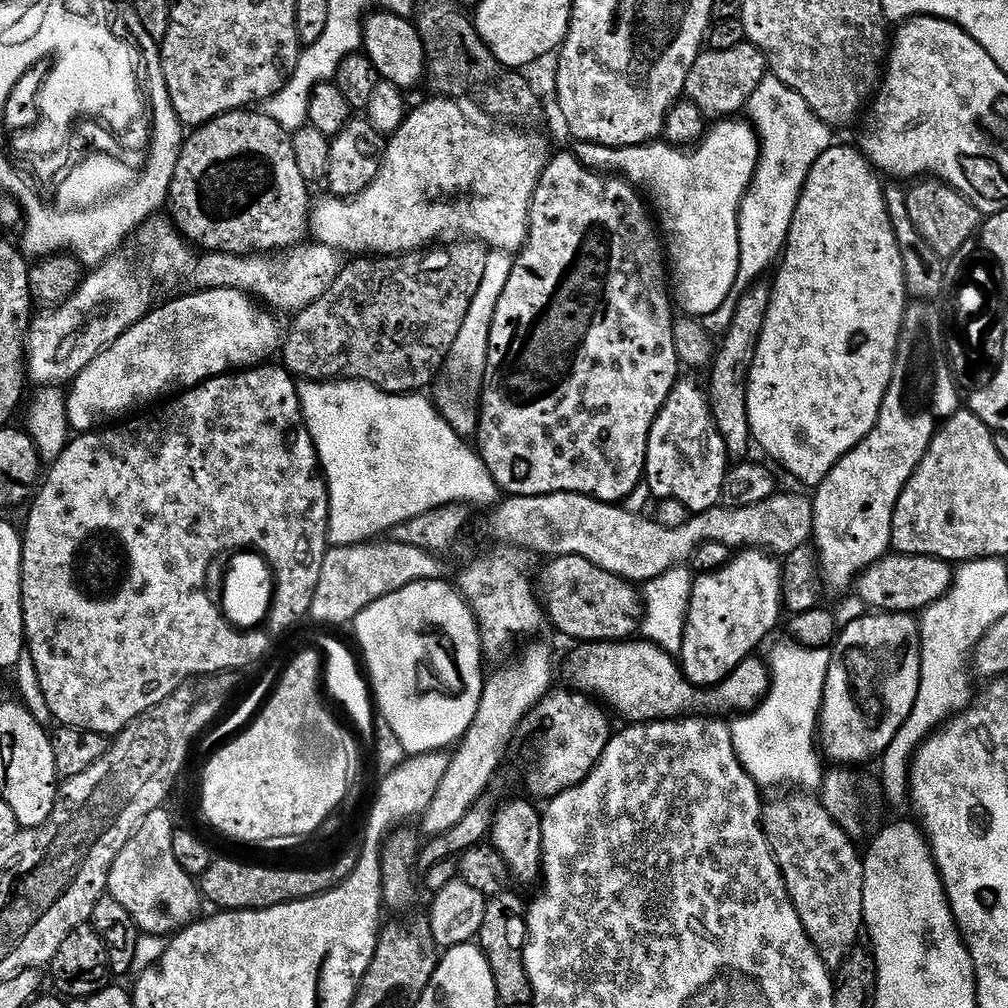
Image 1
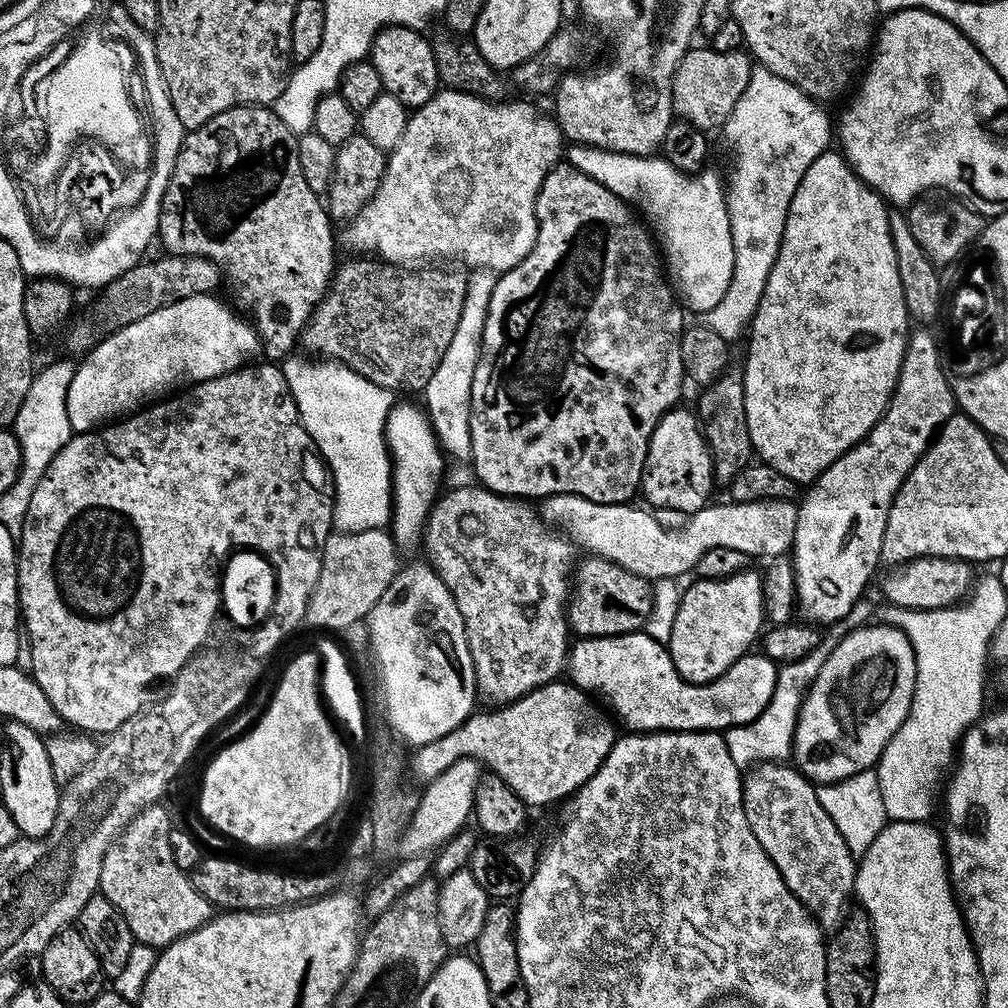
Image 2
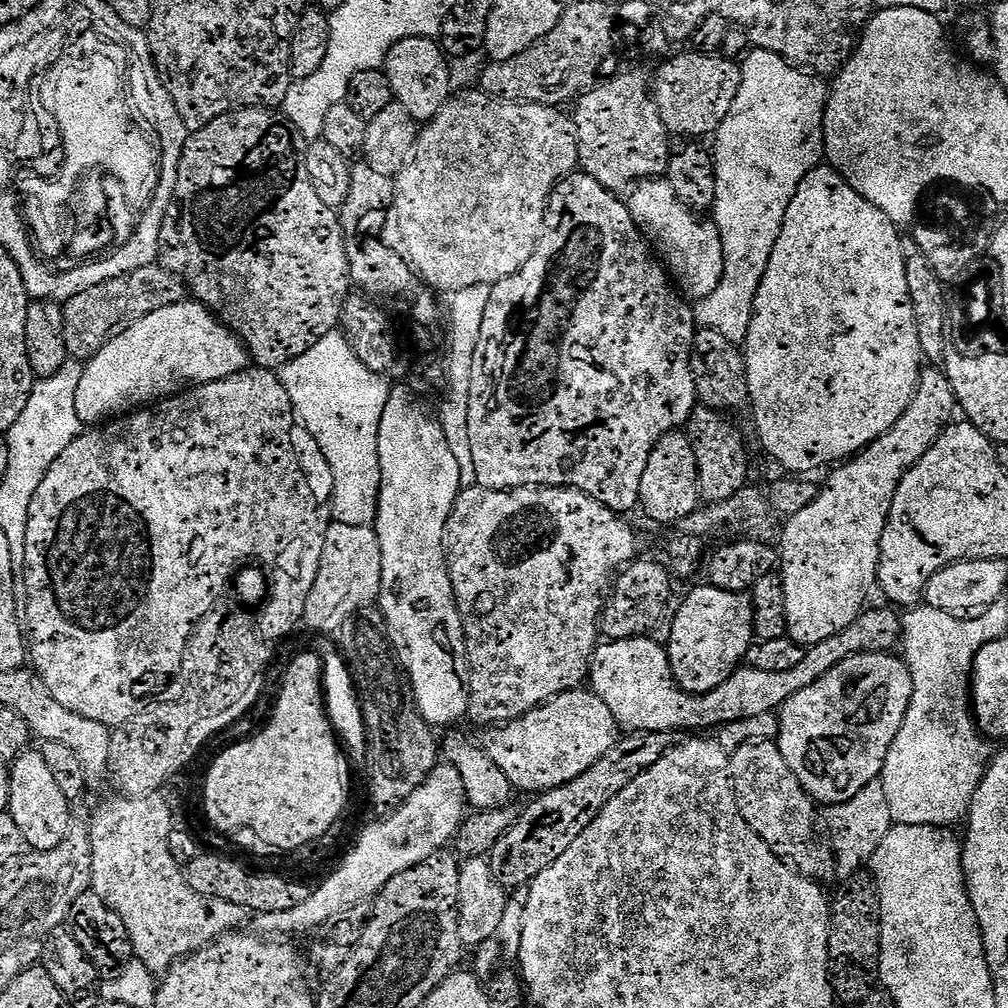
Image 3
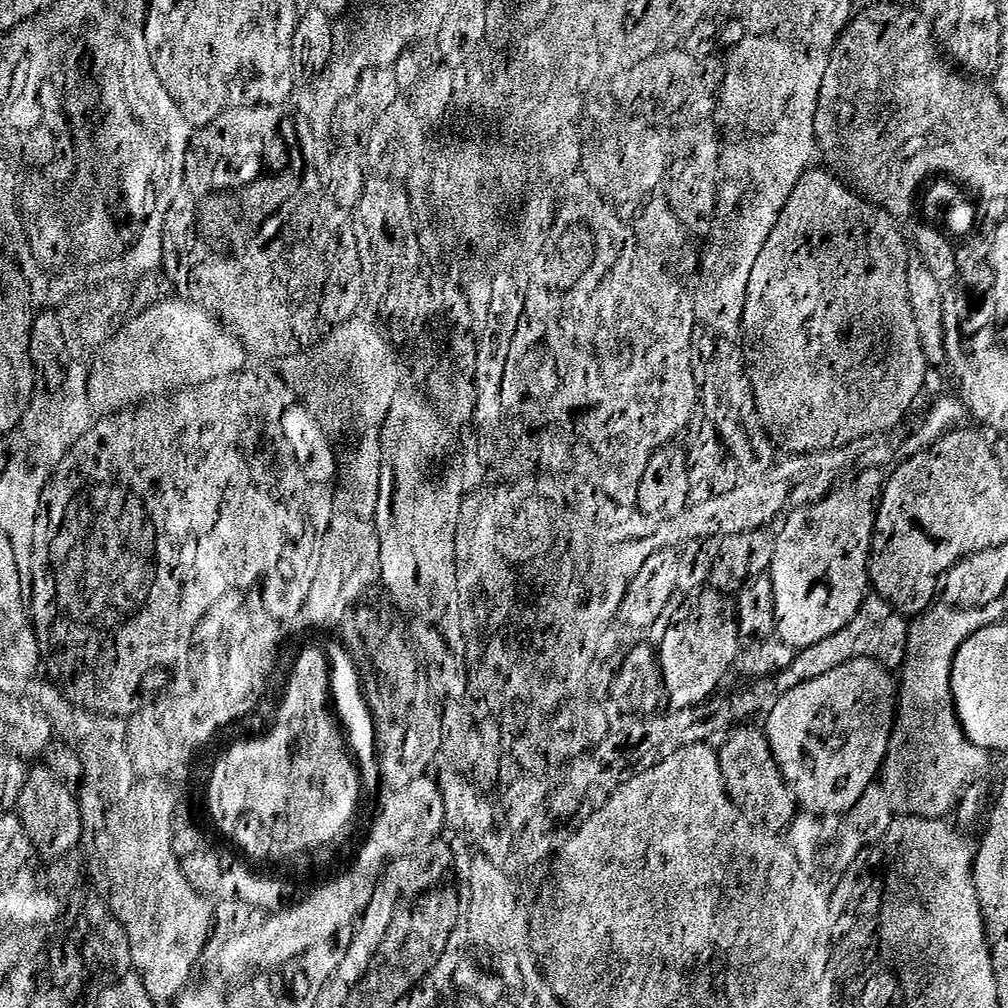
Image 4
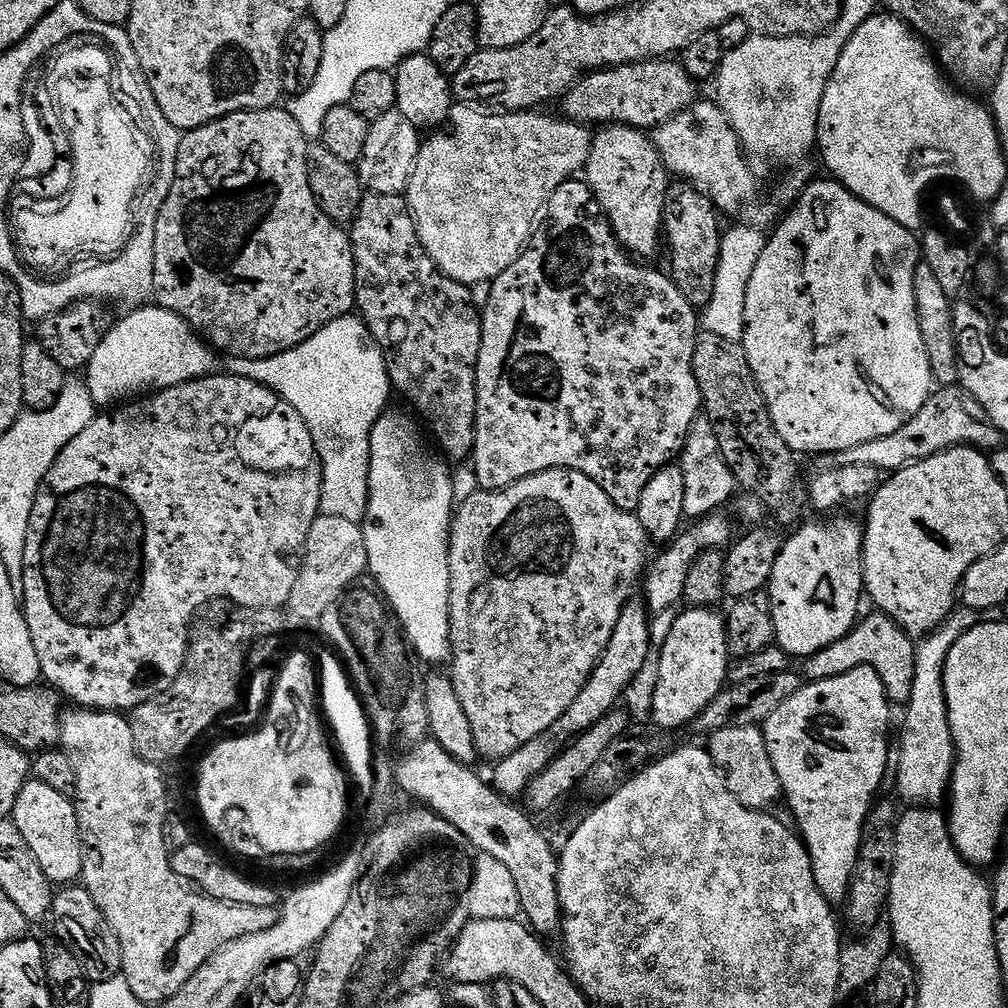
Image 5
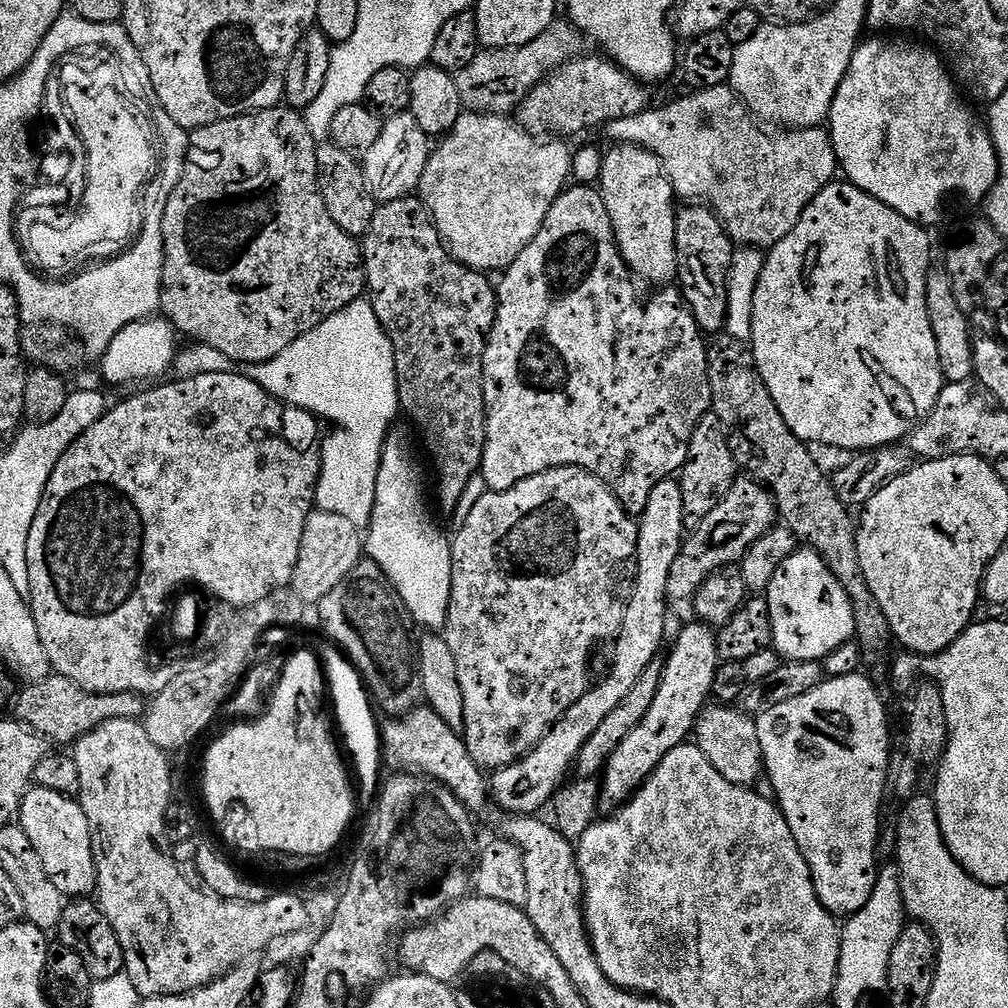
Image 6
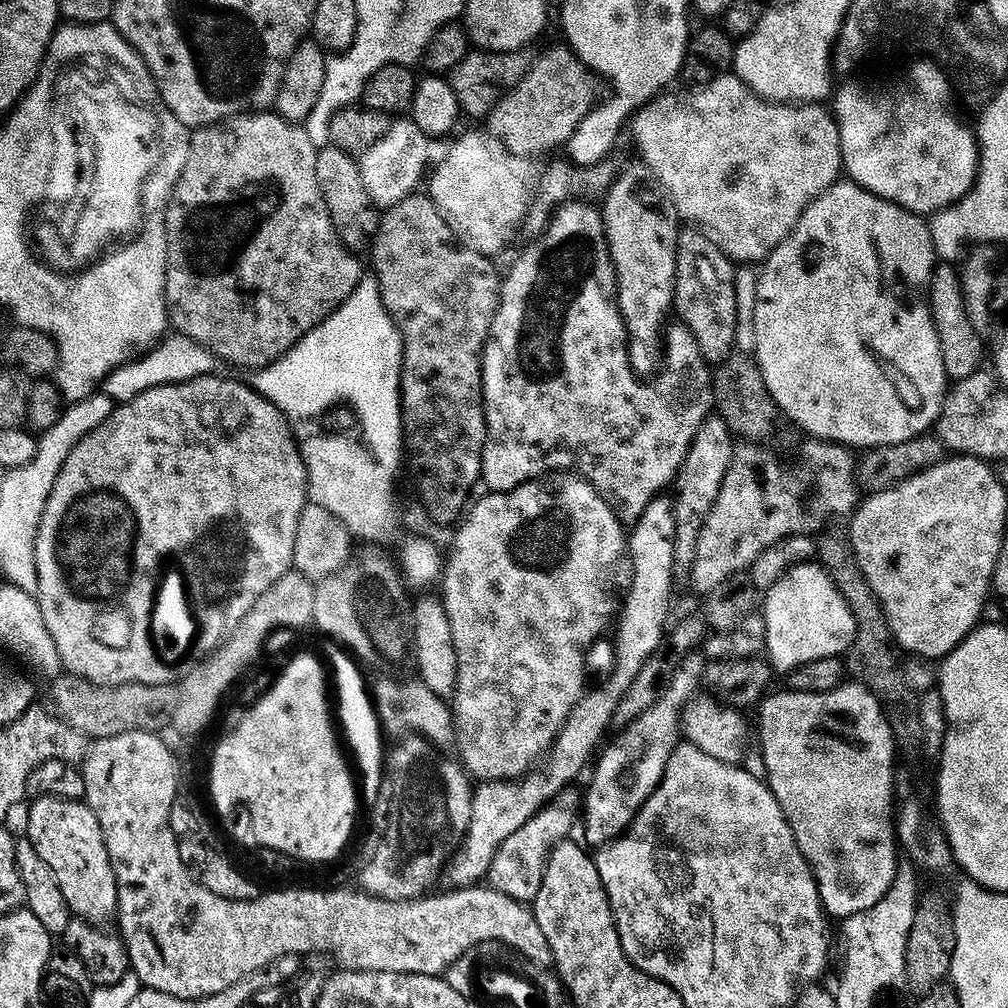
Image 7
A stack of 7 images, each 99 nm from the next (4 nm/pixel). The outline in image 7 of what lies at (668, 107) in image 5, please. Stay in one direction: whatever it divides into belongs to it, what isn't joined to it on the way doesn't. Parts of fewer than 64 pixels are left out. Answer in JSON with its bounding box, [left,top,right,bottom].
[486,48,597,158]

